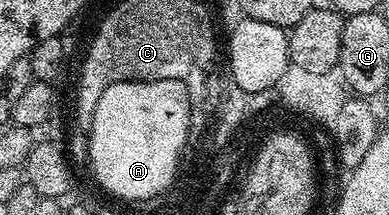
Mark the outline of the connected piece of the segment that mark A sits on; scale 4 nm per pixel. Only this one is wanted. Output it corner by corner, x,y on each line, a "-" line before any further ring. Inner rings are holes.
129,80
128,82
116,82
100,94
100,102
96,102
95,116
92,118
89,136
89,167
94,167
94,174
106,190
112,190
115,197
127,198
130,194
149,194
158,192
158,187
165,183
174,173
174,155
180,151
185,136
190,130
189,96
181,80

